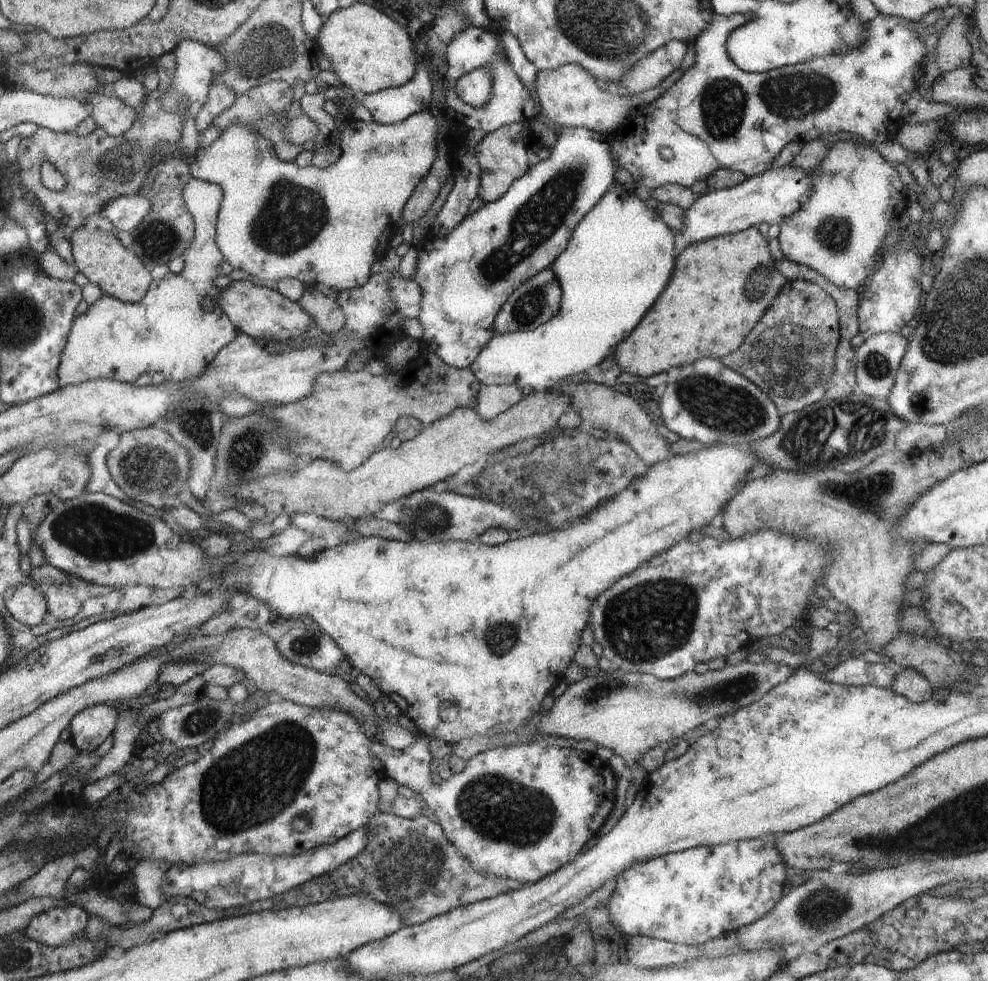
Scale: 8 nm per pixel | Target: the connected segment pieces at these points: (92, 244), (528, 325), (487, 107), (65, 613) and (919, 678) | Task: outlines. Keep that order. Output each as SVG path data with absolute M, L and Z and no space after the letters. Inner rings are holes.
M80 226L77 229L69 233L67 237L79 272L82 272L92 284L100 288L104 295L117 298L125 303L140 302L152 284L151 271L144 266L132 250L124 247L120 239L111 233L106 233L99 228L88 231Z
M543 270L524 281L508 296L508 300L502 305L500 312L495 316L493 329L500 334L504 332L516 332L516 330L534 330L540 324L548 322L552 316L558 314L560 310L560 294L562 294L560 283L552 270Z
M467 28L458 32L448 48L446 48L446 64L444 65L443 84L445 87L445 114L449 120L450 126L455 128L464 128L468 130L484 130L491 133L497 128L508 126L519 122L523 127L530 129L537 118L537 105L533 100L530 90L524 88L524 84L520 82L520 78L516 76L516 72L512 70L504 48L502 48L502 40L500 33L490 32L489 30L479 28ZM474 70L488 70L492 78L492 90L490 90L490 98L482 108L474 108L470 104L463 101L455 91L458 78L465 74L470 74Z
M49 584L43 588L48 612L57 620L70 620L80 612L81 602L71 584Z
M903 668L892 682L892 690L908 698L914 704L922 704L933 698L934 686L918 670Z

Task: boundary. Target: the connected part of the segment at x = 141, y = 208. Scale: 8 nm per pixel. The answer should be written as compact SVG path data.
M126 195L108 200L100 210L102 217L112 222L119 231L132 232L152 210L152 199L146 195Z

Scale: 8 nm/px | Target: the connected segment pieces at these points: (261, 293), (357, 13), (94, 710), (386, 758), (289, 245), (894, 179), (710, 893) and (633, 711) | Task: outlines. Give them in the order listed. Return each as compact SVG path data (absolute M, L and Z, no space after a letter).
M246 280L232 281L230 286L221 289L217 305L222 308L222 312L240 333L252 337L255 341L296 340L300 336L308 334L308 328L316 327L312 316L304 308L300 308L297 302L284 298L278 291Z
M356 2L330 14L323 20L315 40L341 84L367 95L406 84L416 70L416 54L409 33L369 3Z
M96 704L84 708L70 720L70 742L79 751L96 750L114 733L121 708L110 704Z
M418 740L416 744L412 744L406 750L396 750L379 742L370 744L370 752L380 760L385 776L392 778L399 785L411 788L416 792L417 798L422 801L422 804L433 810L446 838L456 847L459 855L463 856L464 860L467 860L469 863L473 862L476 866L486 871L487 874L494 874L499 880L516 880L521 885L536 884L536 882L540 882L545 876L550 876L553 872L560 870L565 864L570 864L570 862L576 860L582 848L588 844L588 840L597 836L598 831L606 824L608 816L614 810L614 802L616 802L616 780L618 776L612 771L607 759L604 759L601 753L593 755L586 751L576 752L576 750L572 749L558 748L544 744L539 745L538 743L524 743L507 747L499 746L474 755L467 760L466 768L462 772L452 774L446 780L442 779L437 785L430 778L434 765L429 750L429 744L422 742L422 740Z
M430 108L413 114L402 122L390 125L380 124L376 121L368 123L351 118L344 130L340 133L340 160L337 160L336 164L332 164L332 166L328 166L328 168L321 169L314 165L302 168L294 161L284 162L280 160L280 158L277 158L276 152L274 152L274 148L272 147L272 142L264 138L255 127L249 124L244 124L244 126L232 125L228 126L228 128L220 134L220 138L214 140L210 146L198 148L198 152L196 152L194 157L189 161L189 169L194 179L214 183L216 186L220 186L224 191L216 224L216 244L220 252L222 252L224 259L228 260L234 270L244 270L244 272L248 272L250 276L256 276L258 280L268 282L278 282L286 278L300 280L305 288L310 291L317 290L328 297L335 297L337 293L343 290L357 289L365 282L368 282L370 275L372 275L372 264L390 250L389 243L392 236L394 236L396 232L401 232L402 210L404 210L405 204L408 202L412 191L418 186L418 182L428 174L437 156L437 136L440 132L439 126L441 126L441 123L437 121Z
M832 142L826 158L814 170L812 194L808 202L798 212L784 218L780 224L777 237L780 249L786 260L807 266L838 288L861 293L863 285L876 269L880 246L884 244L884 238L888 234L890 220L894 220L896 216L900 218L904 212L906 187L900 180L895 164L883 159L878 151L864 142Z
M760 838L760 840L732 842L732 844L714 846L714 848L692 848L692 850L670 853L644 862L636 862L632 864L628 870L620 872L616 878L616 888L609 902L606 904L606 908L609 910L610 924L624 937L645 936L690 946L704 944L705 942L714 940L715 938L718 938L718 936L722 936L727 932L734 932L740 930L740 928L744 928L744 926L754 924L754 922L760 920L760 918L764 918L768 912L772 912L776 903L779 900L782 900L783 893L787 890L784 882L789 875L789 869L786 868L784 860L782 860L782 856L780 856L780 852L778 852L778 850L774 850L774 848L776 848L774 842L766 842L766 840L762 840L762 838Z
M747 660L704 673L692 670L672 680L660 680L648 673L626 672L617 667L600 670L596 676L586 676L568 685L565 693L554 698L551 709L546 711L541 707L529 724L544 736L592 740L603 753L613 750L630 769L631 781L628 782L638 790L648 776L638 762L648 750L662 742L682 739L686 732L694 731L708 720L720 720L756 702L793 673L792 667L785 664L768 661L757 664Z

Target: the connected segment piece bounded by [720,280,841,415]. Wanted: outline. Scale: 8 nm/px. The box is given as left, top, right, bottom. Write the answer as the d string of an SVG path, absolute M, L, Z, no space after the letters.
M788 281L752 332L748 333L742 346L734 354L720 359L720 362L753 382L776 405L779 412L785 415L826 400L824 388L834 372L834 356L840 339L840 316L832 296L814 282Z

